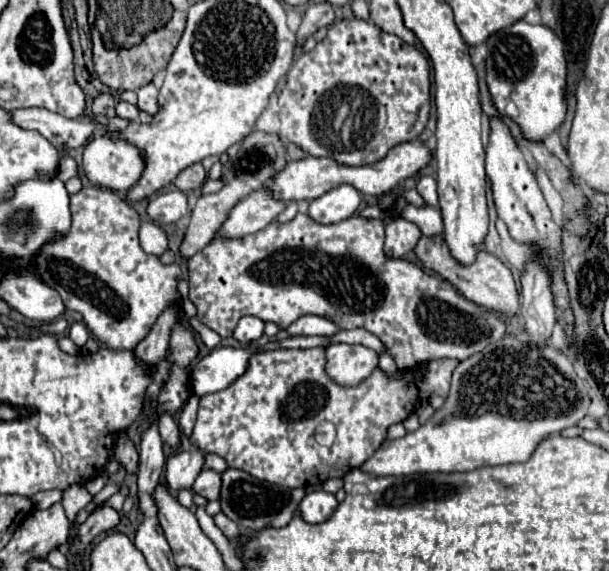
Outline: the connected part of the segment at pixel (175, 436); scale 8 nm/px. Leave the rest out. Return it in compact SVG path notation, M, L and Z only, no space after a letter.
M163 415L159 419L159 431L161 431L161 437L163 437L165 445L171 451L179 451L179 447L181 447L181 431L175 425L175 421L173 421L171 415Z

